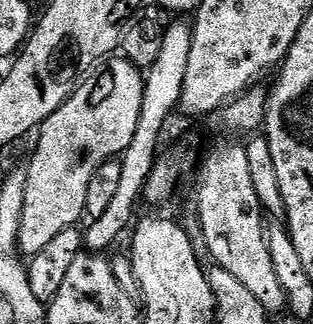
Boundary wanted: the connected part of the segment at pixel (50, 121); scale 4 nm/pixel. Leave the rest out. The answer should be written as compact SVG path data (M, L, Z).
M110 55L104 61L98 61L87 76L78 85L75 92L42 123L36 134L37 146L33 149L33 158L27 162L26 202L23 203L23 219L19 226L18 247L26 258L34 257L59 231L67 231L78 224L80 217L86 216L87 187L91 175L99 171L104 161L120 158L132 143L136 128L139 127L140 108L143 107L145 77L120 55Z

